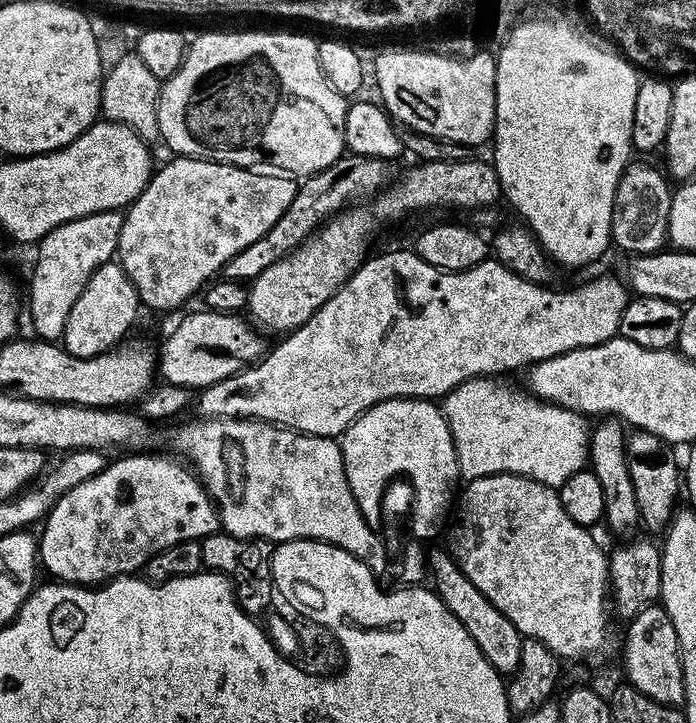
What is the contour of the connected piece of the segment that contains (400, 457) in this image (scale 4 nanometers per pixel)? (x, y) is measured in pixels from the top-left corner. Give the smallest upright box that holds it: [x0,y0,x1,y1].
[339,397,461,538]

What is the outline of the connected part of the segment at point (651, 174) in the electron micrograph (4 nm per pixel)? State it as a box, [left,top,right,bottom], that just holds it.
[611,163,674,256]

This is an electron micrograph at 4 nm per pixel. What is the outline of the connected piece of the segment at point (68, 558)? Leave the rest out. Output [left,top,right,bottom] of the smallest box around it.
[38,454,220,586]

